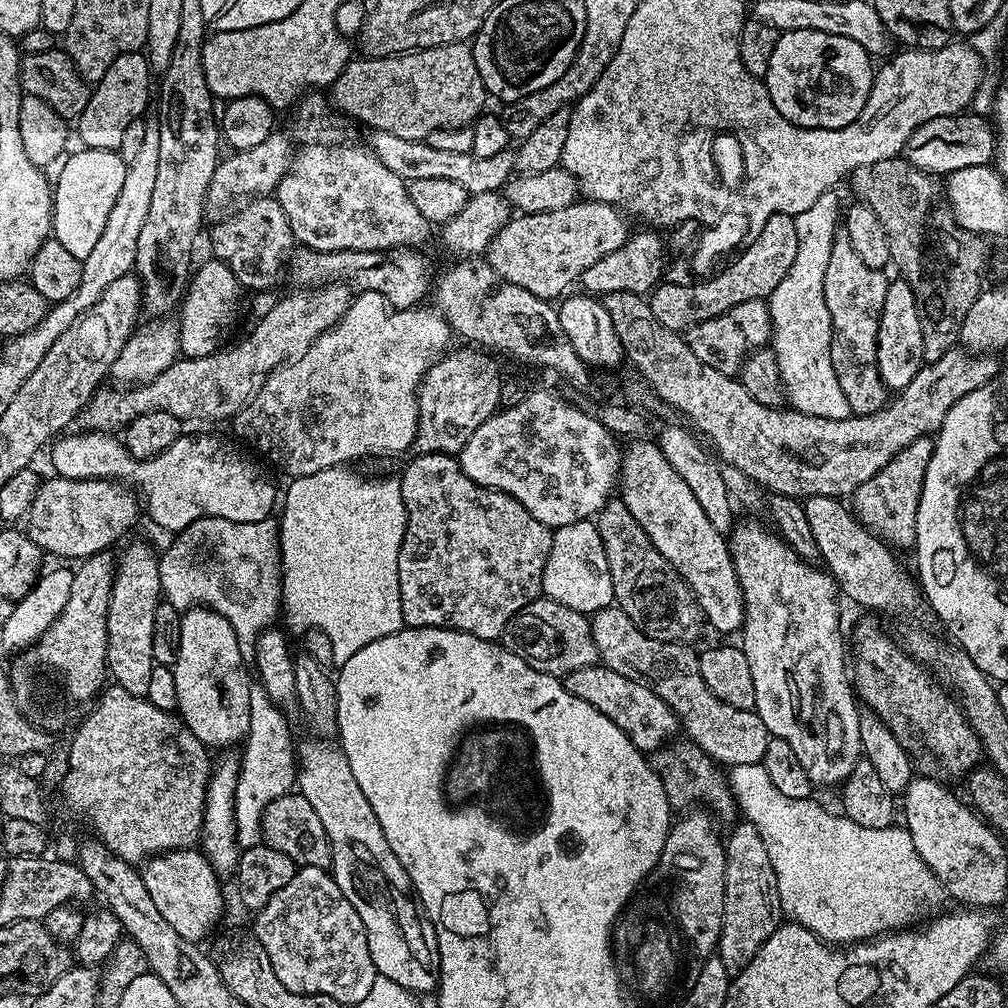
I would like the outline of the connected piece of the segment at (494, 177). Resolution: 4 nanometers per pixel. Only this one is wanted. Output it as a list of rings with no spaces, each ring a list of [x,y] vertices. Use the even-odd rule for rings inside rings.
[[[373,131],[371,135],[372,153],[405,182],[418,178],[446,178],[450,182],[458,182],[462,190],[477,196],[487,192],[500,192],[514,175],[514,156],[511,151],[493,154],[490,158],[478,158],[472,151],[466,154],[453,154],[450,150],[438,150],[435,146],[430,146],[427,140],[398,138],[398,134],[378,131]]]

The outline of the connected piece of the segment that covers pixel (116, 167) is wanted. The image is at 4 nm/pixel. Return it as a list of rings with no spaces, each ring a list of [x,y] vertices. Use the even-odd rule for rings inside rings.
[[[81,147],[79,151],[69,155],[65,165],[55,173],[51,235],[83,262],[86,254],[94,250],[110,210],[114,210],[114,202],[122,191],[122,178],[126,178],[126,165],[119,151],[110,148]]]

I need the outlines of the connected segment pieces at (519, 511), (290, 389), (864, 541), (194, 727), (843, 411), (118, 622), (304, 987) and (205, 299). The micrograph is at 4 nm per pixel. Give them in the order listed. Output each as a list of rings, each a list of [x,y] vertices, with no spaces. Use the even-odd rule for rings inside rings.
[[[425,452],[413,455],[413,460],[404,468],[404,473],[398,476],[400,489],[402,490],[402,502],[406,506],[406,534],[402,538],[402,550],[398,550],[398,586],[402,598],[402,618],[405,625],[412,630],[447,630],[450,632],[469,632],[478,640],[496,642],[504,635],[504,628],[530,602],[541,599],[542,596],[542,570],[546,564],[546,558],[550,554],[553,529],[546,527],[522,502],[507,496],[505,492],[499,492],[493,488],[478,486],[462,470],[459,459],[455,455],[446,452]]]
[[[359,293],[342,319],[317,338],[302,358],[286,362],[268,375],[250,402],[232,417],[230,427],[249,444],[249,449],[257,448],[288,478],[348,466],[353,463],[351,460],[363,456],[396,456],[411,449],[420,421],[420,384],[449,347],[448,339],[454,336],[439,310],[424,307],[396,308],[382,294]]]
[[[810,496],[803,501],[806,519],[818,542],[823,567],[836,581],[836,587],[864,610],[908,614],[922,604],[917,581],[900,566],[897,553],[874,532],[869,532],[843,499],[835,496]]]
[[[193,606],[180,617],[180,645],[178,658],[171,665],[174,686],[178,686],[178,715],[184,725],[209,749],[224,748],[227,744],[239,745],[247,737],[250,726],[250,690],[246,661],[238,646],[234,626],[222,615],[207,606]]]
[[[835,191],[822,194],[810,210],[802,210],[796,217],[798,226],[798,258],[782,282],[767,297],[768,313],[772,323],[770,347],[776,356],[780,381],[784,384],[786,400],[795,411],[818,418],[846,418],[853,415],[842,386],[838,386],[838,374],[830,362],[830,310],[826,310],[824,283],[826,266],[830,266],[830,250],[842,224],[842,204]]]
[[[136,540],[118,556],[116,574],[112,577],[112,593],[108,596],[108,672],[115,687],[135,696],[147,697],[150,690],[150,670],[157,664],[154,658],[154,614],[162,603],[160,586],[160,557],[157,549]]]
[[[314,866],[297,867],[294,878],[290,878],[290,882],[286,882],[286,886],[282,886],[282,890],[278,890],[255,916],[254,931],[258,942],[262,942],[262,950],[266,950],[278,982],[282,982],[286,990],[303,996],[334,998],[341,1006],[362,1002],[362,998],[370,994],[370,986],[374,986],[378,973],[370,958],[366,926],[362,926],[362,918],[358,918],[358,910],[350,906],[346,894],[338,890],[331,871]]]
[[[211,258],[197,267],[190,277],[190,283],[179,307],[180,350],[187,358],[210,356],[221,347],[224,331],[240,316],[240,295],[242,289],[230,266],[219,258]]]

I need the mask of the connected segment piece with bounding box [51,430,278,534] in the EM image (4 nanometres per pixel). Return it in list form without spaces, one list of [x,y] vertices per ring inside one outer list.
[[[91,430],[79,431],[73,436],[61,435],[51,445],[55,475],[71,480],[118,480],[131,486],[142,497],[146,516],[148,512],[149,518],[158,527],[165,528],[169,534],[182,531],[186,526],[190,526],[190,522],[203,516],[226,518],[230,522],[262,522],[269,519],[275,504],[277,507],[278,488],[276,492],[275,482],[247,456],[247,451],[239,452],[230,441],[223,440],[220,436],[182,434],[178,442],[170,446],[170,450],[162,450],[162,454],[154,458],[135,460],[119,435]]]

